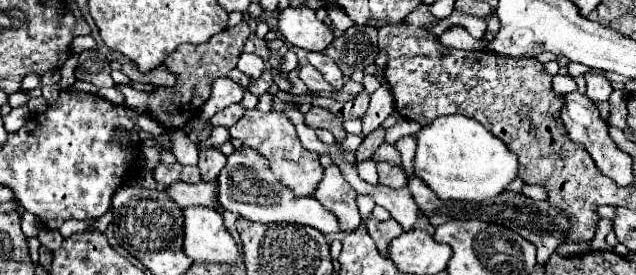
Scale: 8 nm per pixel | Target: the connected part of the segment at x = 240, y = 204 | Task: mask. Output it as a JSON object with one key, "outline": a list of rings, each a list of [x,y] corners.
{"outline":[[[242,146],[242,150],[236,150],[228,164],[226,164],[226,194],[218,194],[220,206],[224,210],[230,210],[242,218],[248,218],[252,222],[292,222],[292,224],[302,224],[302,226],[312,226],[320,230],[322,234],[336,234],[340,232],[338,218],[334,212],[326,210],[314,196],[296,196],[292,190],[282,186],[270,166],[268,160],[258,154],[252,148]]]}

